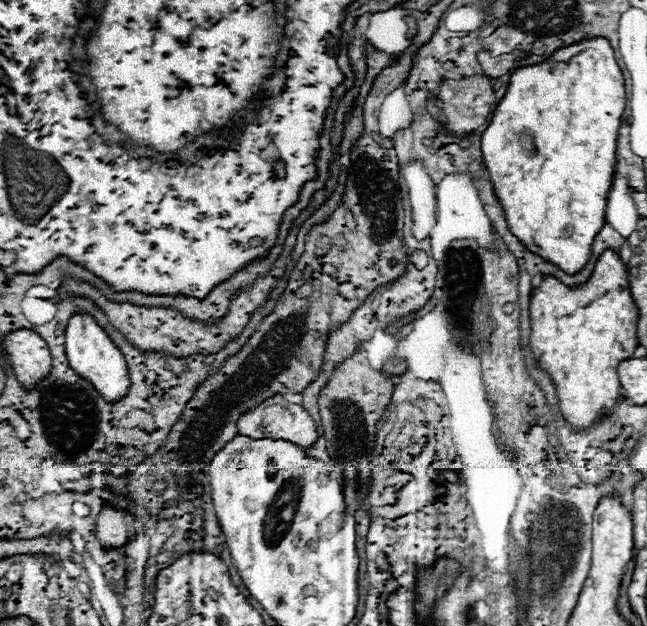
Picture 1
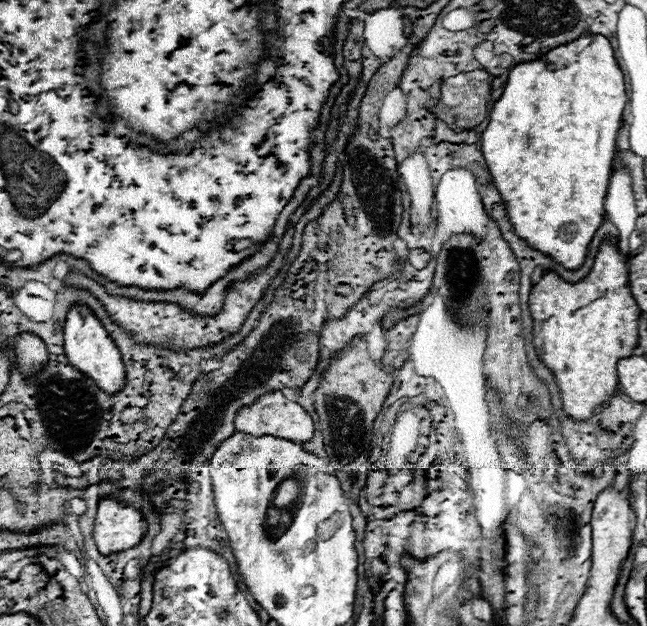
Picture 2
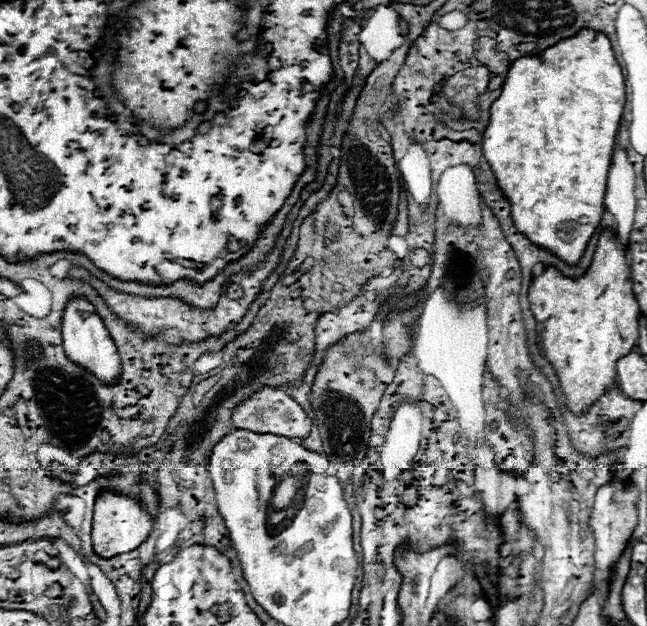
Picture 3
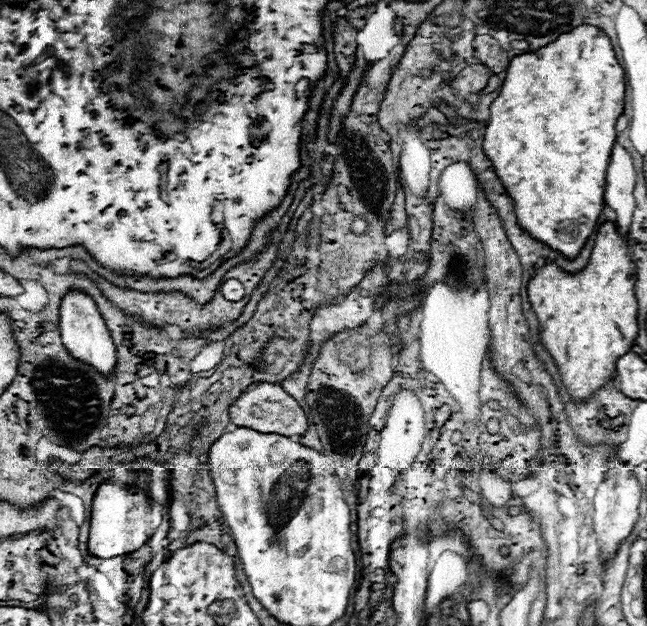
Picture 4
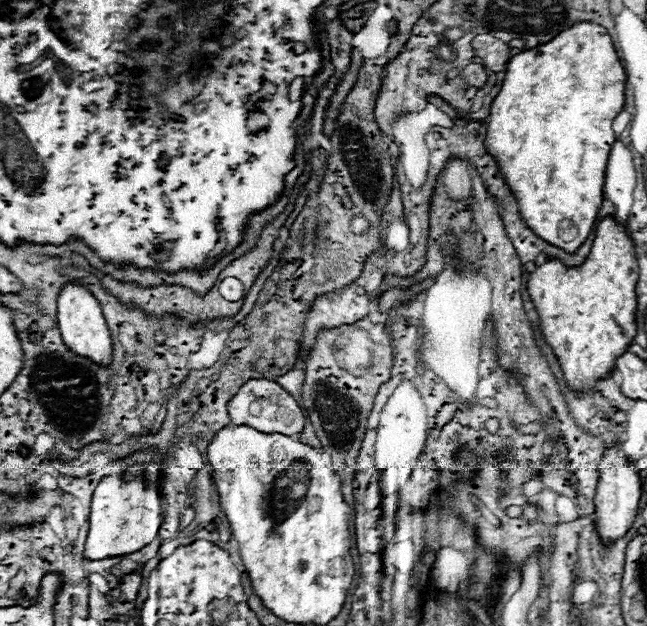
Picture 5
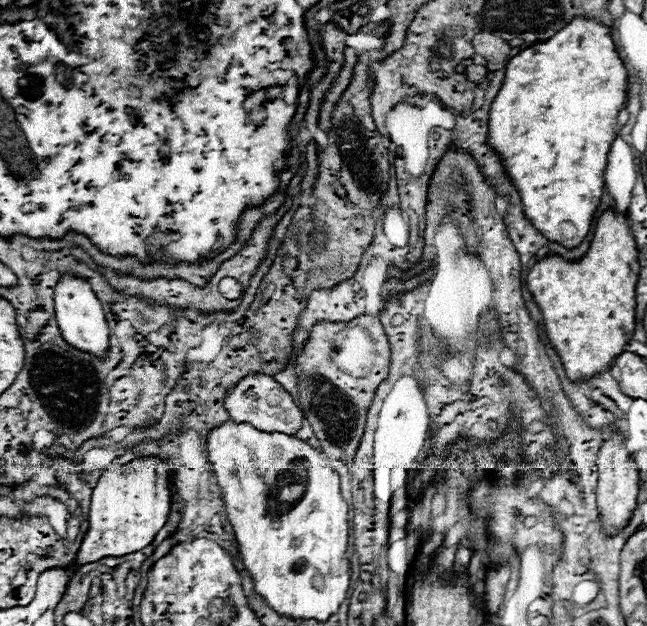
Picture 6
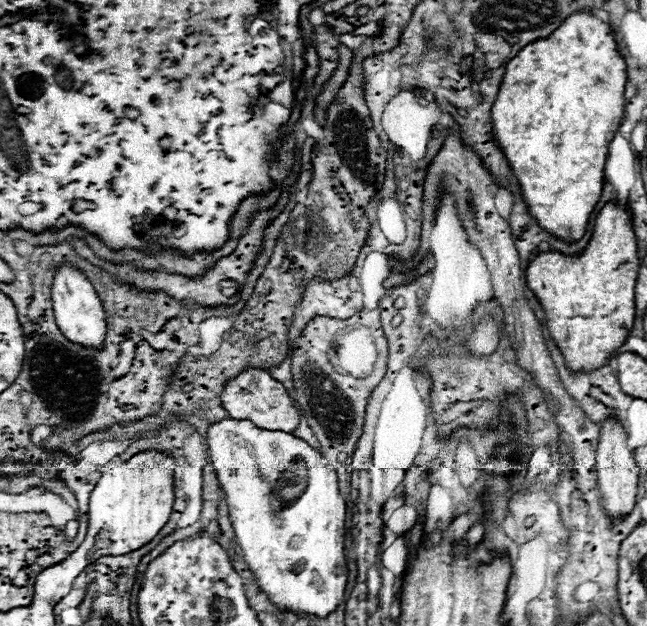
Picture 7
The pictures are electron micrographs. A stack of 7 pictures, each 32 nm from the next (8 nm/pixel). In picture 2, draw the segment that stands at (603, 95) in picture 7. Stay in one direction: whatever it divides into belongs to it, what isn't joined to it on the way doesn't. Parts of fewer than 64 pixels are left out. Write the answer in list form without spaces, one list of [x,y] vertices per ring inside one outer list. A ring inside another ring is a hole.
[[[582,34],[580,38],[560,44],[552,50],[548,50],[546,54],[542,54],[538,60],[524,60],[518,62],[510,72],[508,72],[508,80],[504,84],[504,92],[502,96],[492,104],[490,108],[490,124],[488,128],[482,132],[482,154],[486,158],[488,170],[494,178],[494,184],[502,196],[502,200],[506,202],[508,208],[508,216],[512,222],[514,232],[518,232],[518,236],[522,236],[532,248],[538,248],[540,252],[546,252],[548,256],[552,256],[554,260],[558,260],[564,268],[578,268],[588,252],[588,244],[594,236],[594,232],[600,228],[602,220],[604,220],[604,198],[606,198],[606,188],[608,188],[608,178],[610,178],[610,170],[614,164],[614,152],[616,152],[616,134],[618,128],[622,126],[622,112],[624,112],[624,104],[626,104],[626,90],[624,90],[624,74],[614,58],[614,50],[610,46],[610,40],[602,34]]]

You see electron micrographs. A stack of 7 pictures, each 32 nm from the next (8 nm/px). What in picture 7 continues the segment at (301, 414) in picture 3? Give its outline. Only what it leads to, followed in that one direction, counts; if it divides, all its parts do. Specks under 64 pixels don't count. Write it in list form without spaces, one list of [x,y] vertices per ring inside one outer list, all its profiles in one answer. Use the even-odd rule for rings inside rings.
[[[248,368],[248,370],[240,372],[236,378],[232,378],[230,382],[226,382],[220,400],[230,418],[252,420],[254,424],[258,424],[258,428],[266,428],[272,432],[274,430],[294,432],[294,428],[300,422],[300,414],[294,408],[294,402],[288,396],[286,388],[262,368]]]

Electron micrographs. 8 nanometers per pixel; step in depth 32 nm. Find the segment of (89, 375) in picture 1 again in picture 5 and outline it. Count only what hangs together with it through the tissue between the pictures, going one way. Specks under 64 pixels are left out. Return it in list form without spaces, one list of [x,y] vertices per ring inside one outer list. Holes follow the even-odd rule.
[[[80,282],[64,284],[58,292],[56,312],[58,312],[56,320],[58,320],[58,328],[62,332],[62,340],[70,350],[74,350],[80,356],[88,356],[98,364],[110,362],[110,358],[112,358],[110,330],[108,330],[108,324],[104,320],[100,302],[92,296],[92,292],[86,286],[82,286]]]

